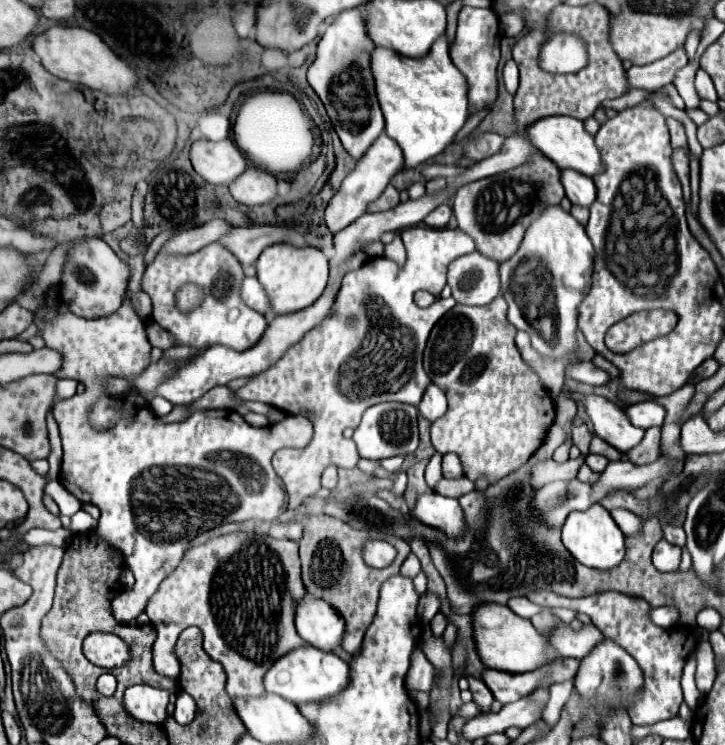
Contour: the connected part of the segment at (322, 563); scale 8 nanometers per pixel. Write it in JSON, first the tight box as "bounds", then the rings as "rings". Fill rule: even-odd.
{"bounds":[300,515,410,653],"rings":[[[314,515],[308,519],[308,527],[304,531],[304,537],[300,541],[300,559],[302,559],[302,581],[308,593],[314,597],[324,599],[330,603],[346,621],[344,629],[344,643],[342,649],[348,653],[356,653],[362,645],[364,633],[370,627],[376,605],[378,605],[378,593],[380,585],[396,575],[400,571],[400,565],[410,555],[410,545],[400,537],[390,535],[376,535],[370,531],[356,531],[354,527],[348,527],[348,523],[342,523],[336,517],[328,515]],[[366,539],[386,539],[398,549],[396,561],[386,569],[372,569],[362,561],[362,543]]]}

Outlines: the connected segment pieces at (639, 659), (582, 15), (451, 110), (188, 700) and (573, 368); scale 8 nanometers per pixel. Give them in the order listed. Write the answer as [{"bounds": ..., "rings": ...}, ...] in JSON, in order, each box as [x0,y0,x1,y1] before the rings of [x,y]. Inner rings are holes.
[{"bounds":[526,591,696,725],"rings":[[[536,591],[536,595],[526,595],[532,603],[542,607],[568,607],[578,613],[590,615],[594,625],[600,633],[620,647],[624,647],[644,671],[644,689],[634,697],[628,715],[634,725],[652,725],[664,719],[672,719],[678,715],[678,707],[682,703],[682,689],[680,689],[680,675],[682,667],[696,647],[696,637],[692,629],[684,627],[658,627],[650,621],[648,611],[650,605],[644,599],[630,599],[624,593],[606,591],[600,595],[568,599],[562,595],[552,595],[552,591]]]},{"bounds":[512,3,630,137],"rings":[[[590,3],[582,7],[558,5],[548,19],[548,31],[550,33],[566,31],[566,33],[580,35],[588,45],[590,65],[584,67],[580,73],[570,73],[570,75],[550,75],[542,71],[538,67],[538,51],[542,43],[546,41],[546,31],[530,31],[514,45],[514,51],[512,51],[514,61],[518,63],[518,69],[520,69],[520,87],[514,95],[514,111],[518,121],[518,135],[522,137],[526,137],[526,127],[542,117],[570,113],[570,117],[584,121],[594,115],[594,111],[604,99],[608,97],[616,99],[616,97],[622,97],[626,91],[630,91],[622,61],[610,45],[610,37],[608,37],[610,13],[606,7],[598,3]]]},{"bounds":[372,35,470,169],"rings":[[[446,35],[438,39],[432,45],[432,51],[424,55],[424,59],[408,59],[406,55],[400,55],[392,49],[372,49],[372,75],[376,83],[376,97],[380,99],[380,107],[386,119],[386,133],[400,145],[404,151],[404,169],[418,167],[420,163],[440,155],[456,137],[456,133],[466,123],[470,111],[468,111],[468,85],[464,75],[454,67],[448,55],[448,43]]]},{"bounds":[172,693,196,725],"rings":[[[178,693],[178,699],[176,699],[176,707],[174,707],[172,717],[174,717],[180,725],[188,725],[188,723],[192,723],[194,713],[196,713],[196,703],[194,703],[194,699],[192,699],[188,693]]]},{"bounds":[566,361,608,385],"rings":[[[578,361],[574,365],[566,365],[566,377],[588,383],[588,385],[604,385],[608,383],[608,373],[594,367],[592,361]]]}]

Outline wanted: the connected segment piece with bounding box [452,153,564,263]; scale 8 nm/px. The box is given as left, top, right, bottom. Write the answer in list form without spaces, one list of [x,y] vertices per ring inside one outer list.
[[[538,153],[518,169],[462,185],[454,195],[452,211],[458,229],[474,239],[476,251],[502,263],[516,253],[532,219],[546,207],[558,205],[562,199],[564,187],[560,185],[560,169],[548,157]]]

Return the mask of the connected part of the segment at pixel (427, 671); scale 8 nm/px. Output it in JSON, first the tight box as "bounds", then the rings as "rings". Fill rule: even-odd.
{"bounds":[406,643,438,693],"rings":[[[418,643],[416,651],[412,653],[412,665],[406,675],[406,687],[430,693],[430,689],[436,685],[436,681],[438,681],[438,671],[426,659],[426,655],[422,653],[420,643]]]}

